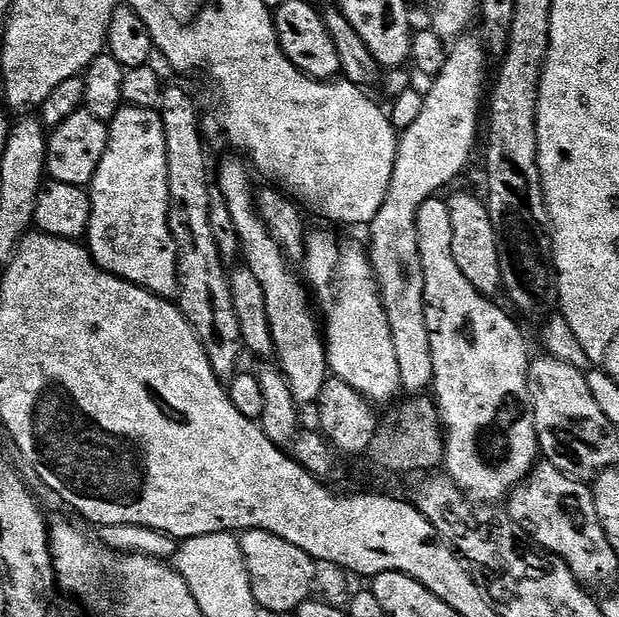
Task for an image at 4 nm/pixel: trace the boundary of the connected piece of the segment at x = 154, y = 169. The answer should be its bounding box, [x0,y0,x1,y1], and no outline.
[84,106,178,300]

